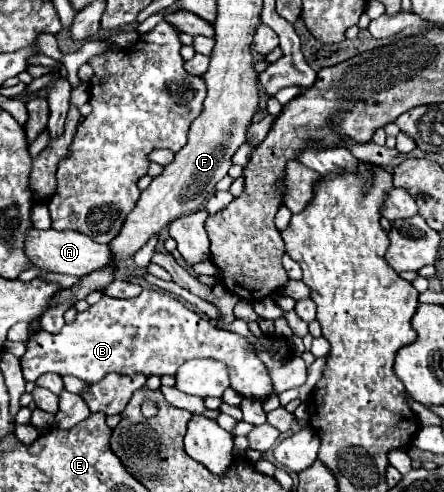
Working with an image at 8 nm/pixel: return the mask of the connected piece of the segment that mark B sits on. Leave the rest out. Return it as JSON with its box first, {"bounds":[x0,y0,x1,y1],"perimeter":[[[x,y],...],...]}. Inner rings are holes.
{"bounds":[21,290,273,400],"perimeter":[[[143,290],[131,300],[117,300],[103,294],[97,304],[77,314],[77,320],[65,324],[61,332],[39,332],[27,342],[27,352],[21,358],[21,372],[27,382],[33,382],[47,372],[99,382],[107,372],[143,372],[145,376],[177,374],[177,368],[191,358],[217,358],[225,362],[231,376],[231,388],[245,398],[263,400],[273,394],[265,364],[243,336],[211,326],[209,320],[183,306],[169,292],[159,290]]]}

